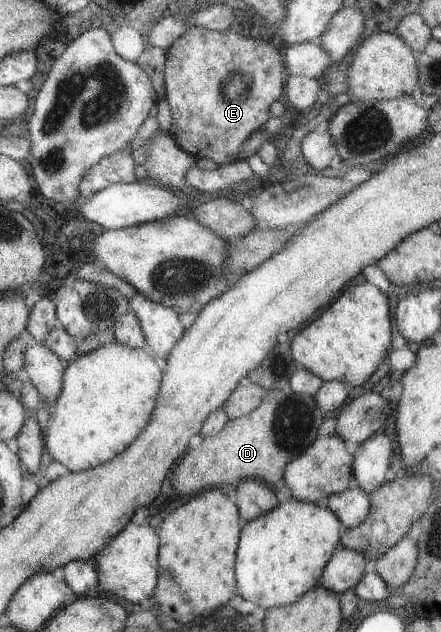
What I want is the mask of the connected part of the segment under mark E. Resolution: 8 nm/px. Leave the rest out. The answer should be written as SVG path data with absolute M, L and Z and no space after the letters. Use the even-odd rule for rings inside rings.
M190 26L166 49L163 67L163 99L168 103L172 116L169 133L176 145L194 159L208 158L217 166L236 160L244 140L268 119L270 103L282 100L288 73L280 51L265 33L259 39L253 39L238 35L230 29L218 31Z

